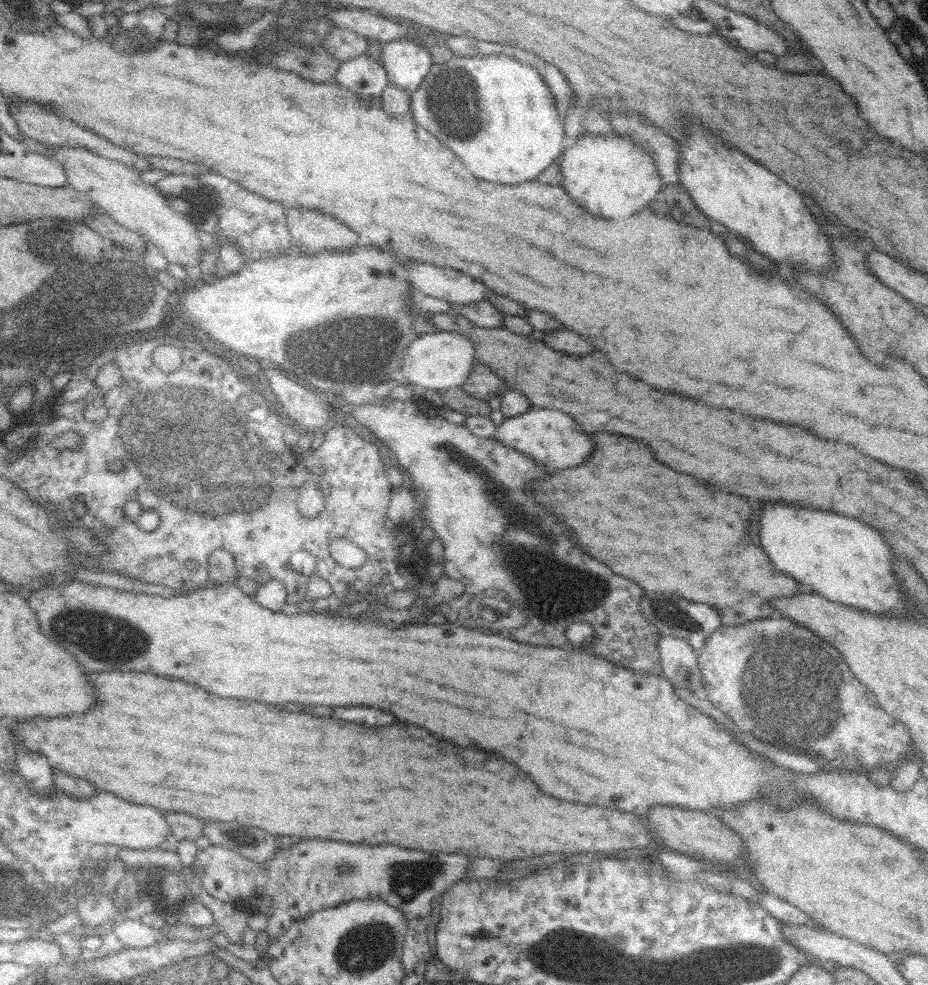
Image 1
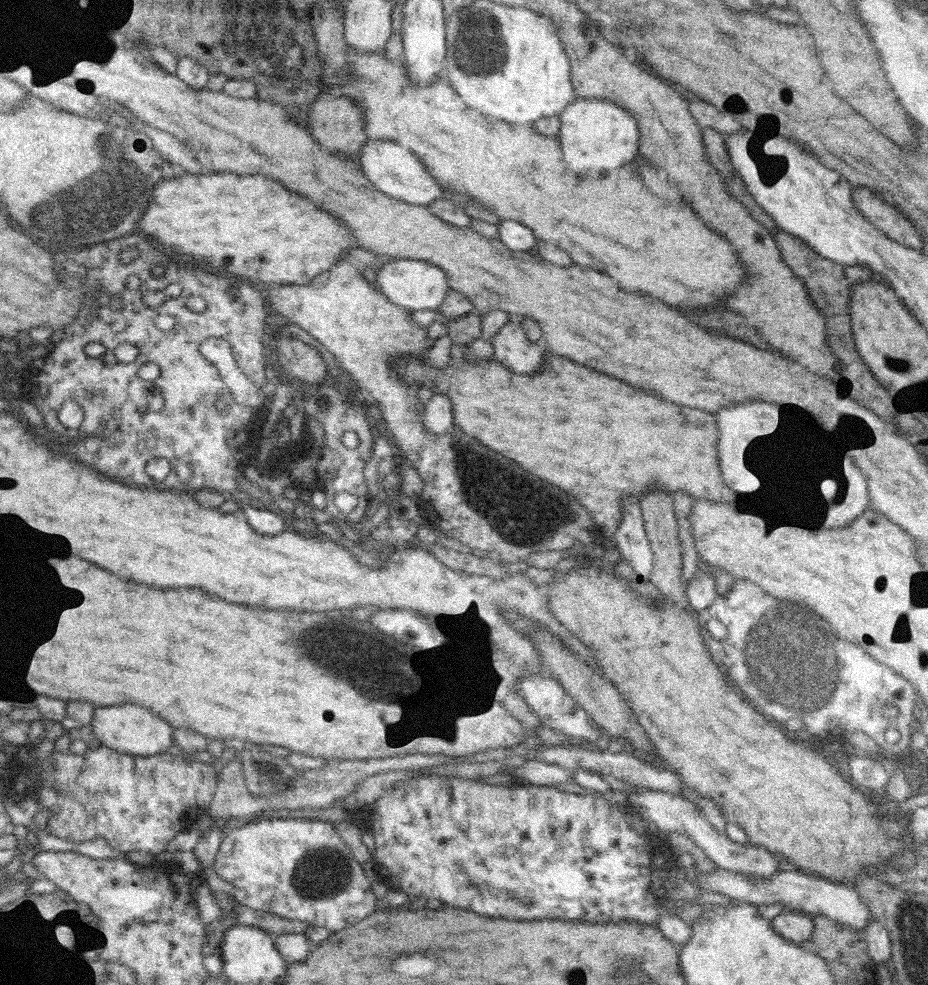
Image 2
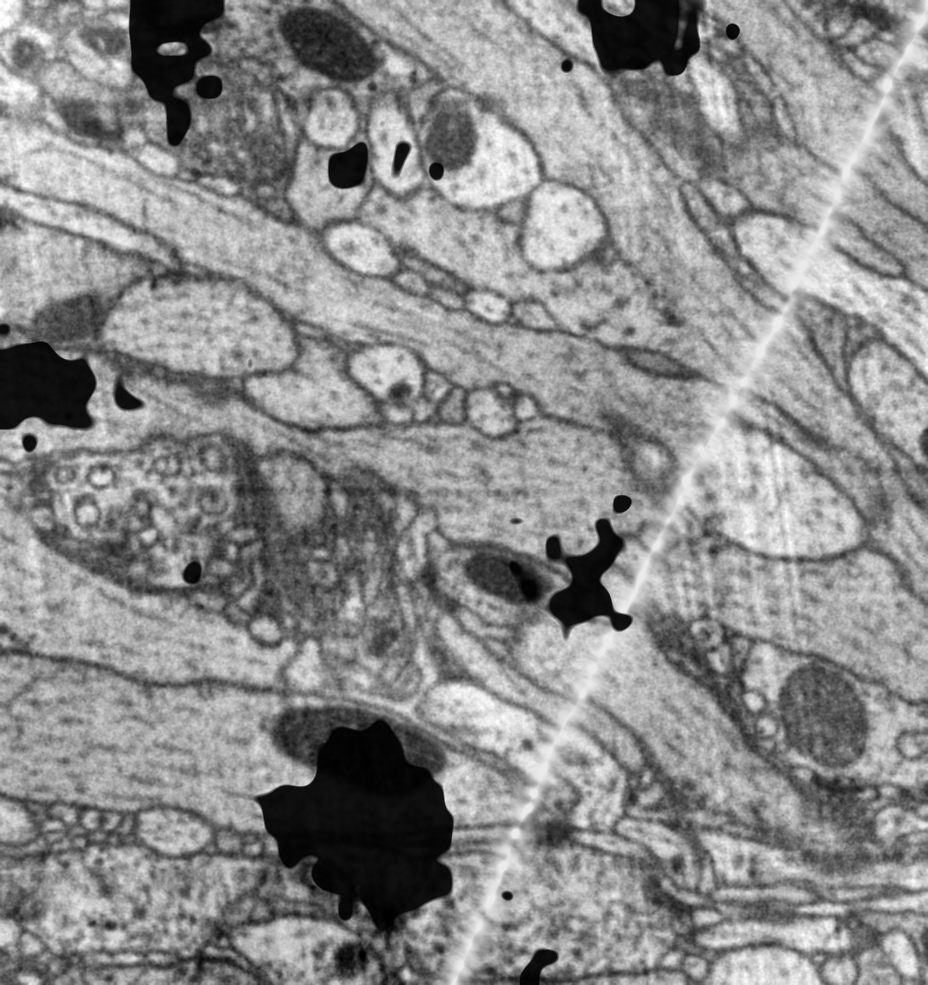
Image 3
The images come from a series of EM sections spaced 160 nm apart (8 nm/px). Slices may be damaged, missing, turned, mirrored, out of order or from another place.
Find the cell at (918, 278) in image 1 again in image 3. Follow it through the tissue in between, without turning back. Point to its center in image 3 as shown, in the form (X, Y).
(849, 238)

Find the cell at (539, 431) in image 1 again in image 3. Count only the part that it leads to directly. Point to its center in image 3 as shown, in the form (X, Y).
(486, 411)

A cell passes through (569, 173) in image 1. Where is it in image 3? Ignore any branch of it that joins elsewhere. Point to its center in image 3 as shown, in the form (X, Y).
(563, 225)

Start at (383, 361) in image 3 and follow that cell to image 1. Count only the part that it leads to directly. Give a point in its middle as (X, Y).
(439, 360)

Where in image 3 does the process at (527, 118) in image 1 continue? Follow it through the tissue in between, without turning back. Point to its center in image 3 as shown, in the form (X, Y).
(469, 156)

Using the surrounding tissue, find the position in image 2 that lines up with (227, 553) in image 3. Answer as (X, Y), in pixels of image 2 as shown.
(225, 455)

